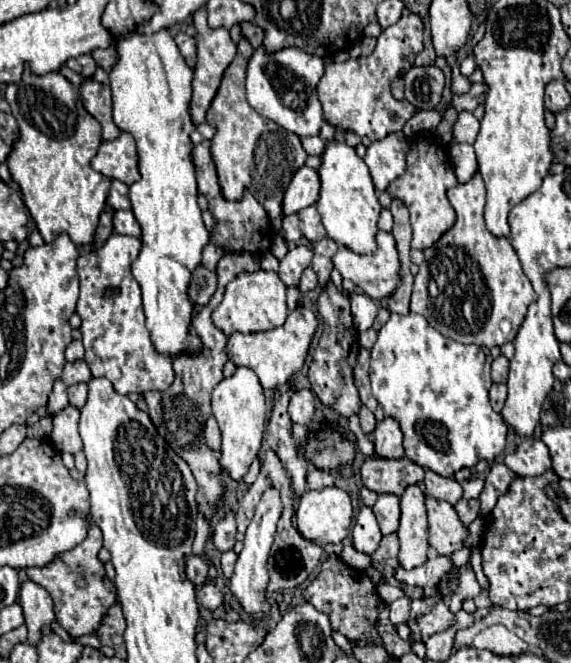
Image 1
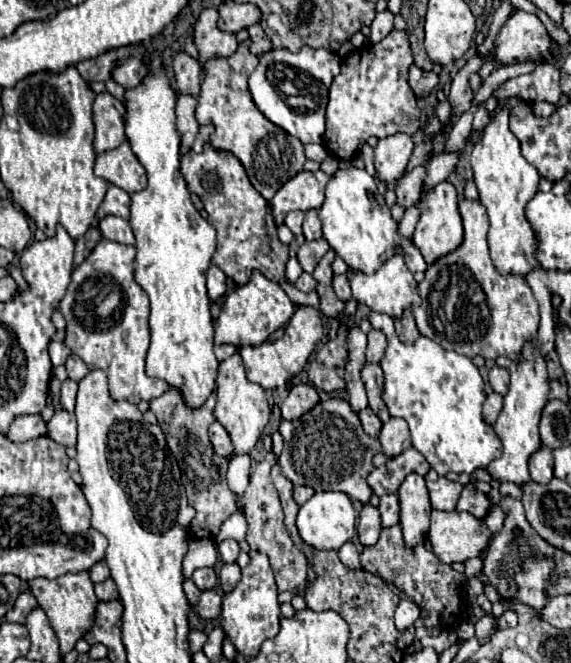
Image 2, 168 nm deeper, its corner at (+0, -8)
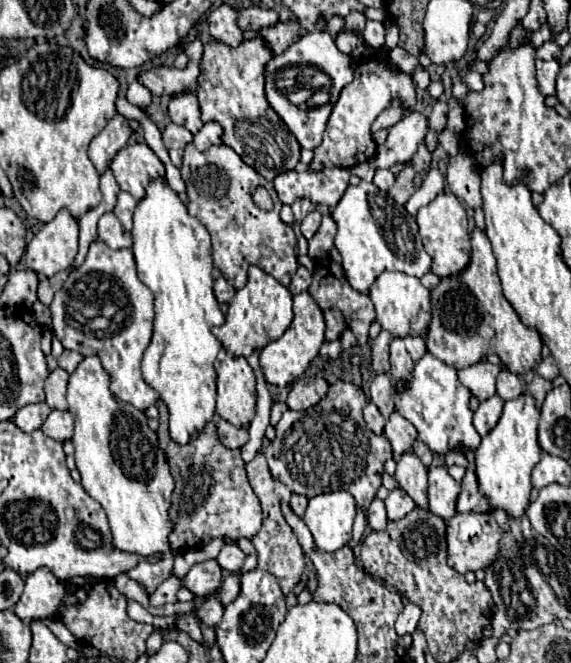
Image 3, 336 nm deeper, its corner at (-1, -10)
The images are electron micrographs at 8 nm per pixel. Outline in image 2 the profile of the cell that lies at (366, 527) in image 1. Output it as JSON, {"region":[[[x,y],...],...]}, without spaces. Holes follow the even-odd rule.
{"region":[[[363,506],[359,514],[359,526],[357,526],[357,536],[363,546],[373,546],[379,540],[381,534],[381,520],[379,520],[379,510],[373,506]]]}

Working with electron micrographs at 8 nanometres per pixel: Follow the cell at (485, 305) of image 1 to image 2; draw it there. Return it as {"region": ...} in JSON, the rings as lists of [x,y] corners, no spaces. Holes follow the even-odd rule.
{"region":[[[461,200],[459,202],[459,214],[463,218],[465,236],[459,248],[449,252],[447,256],[441,256],[425,270],[425,280],[419,284],[419,296],[421,304],[413,306],[413,316],[417,320],[417,328],[423,336],[435,340],[441,348],[453,350],[463,356],[483,356],[483,358],[499,358],[507,356],[511,360],[519,360],[523,344],[537,332],[539,328],[539,304],[519,274],[501,274],[491,258],[487,248],[487,210],[479,200]]]}

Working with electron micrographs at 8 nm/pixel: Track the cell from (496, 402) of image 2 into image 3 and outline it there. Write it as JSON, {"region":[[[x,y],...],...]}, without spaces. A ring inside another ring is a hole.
{"region":[[[494,394],[492,398],[488,398],[478,406],[478,410],[474,412],[474,428],[480,436],[486,436],[496,426],[502,414],[502,406],[504,406],[504,400],[498,394]]]}

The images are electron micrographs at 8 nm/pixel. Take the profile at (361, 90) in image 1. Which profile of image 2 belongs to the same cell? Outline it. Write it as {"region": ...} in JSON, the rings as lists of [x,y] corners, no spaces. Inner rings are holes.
{"region":[[[393,30],[385,40],[367,44],[341,62],[341,74],[333,78],[327,102],[325,148],[335,158],[353,158],[367,138],[387,138],[397,132],[415,134],[419,124],[419,106],[407,84],[407,72],[413,64],[409,34]]]}

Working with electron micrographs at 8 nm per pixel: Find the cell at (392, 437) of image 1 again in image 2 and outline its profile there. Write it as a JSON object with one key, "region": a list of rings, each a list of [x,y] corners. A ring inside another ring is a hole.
{"region":[[[391,418],[389,422],[385,422],[379,434],[379,442],[381,442],[381,452],[387,458],[399,456],[403,450],[411,446],[411,440],[407,436],[407,422],[399,418]]]}

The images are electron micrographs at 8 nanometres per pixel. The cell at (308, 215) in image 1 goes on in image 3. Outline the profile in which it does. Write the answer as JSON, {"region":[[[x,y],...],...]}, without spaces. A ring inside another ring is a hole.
{"region":[[[314,210],[314,212],[310,212],[304,220],[302,220],[302,224],[300,224],[300,228],[302,228],[302,234],[310,240],[312,236],[314,236],[314,232],[318,230],[318,226],[320,226],[320,220],[322,220],[322,212],[320,210]]]}

